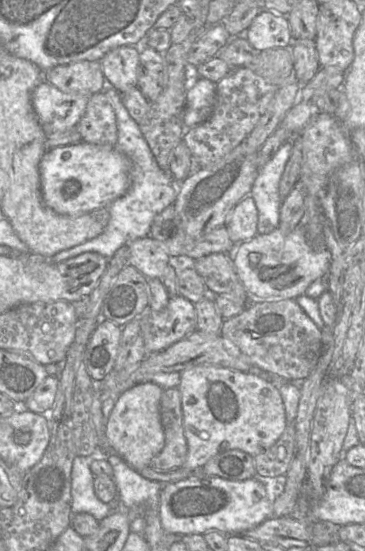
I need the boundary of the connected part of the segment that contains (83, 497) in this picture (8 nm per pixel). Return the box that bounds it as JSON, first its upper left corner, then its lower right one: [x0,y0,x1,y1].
[71,455,112,521]

